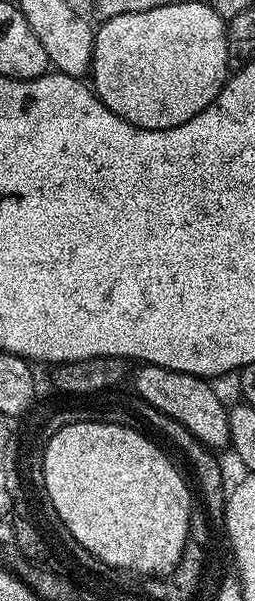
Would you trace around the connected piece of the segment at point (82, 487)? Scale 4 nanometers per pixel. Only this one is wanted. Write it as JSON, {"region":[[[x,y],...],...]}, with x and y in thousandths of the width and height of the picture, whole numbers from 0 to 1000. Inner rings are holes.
{"region":[[[380,697],[353,702],[298,702],[275,709],[243,710],[212,717],[208,724],[184,732],[169,750],[169,794],[188,824],[204,830],[204,844],[220,844],[227,860],[263,874],[267,884],[294,892],[294,897],[365,927],[388,927],[400,932],[404,940],[435,940],[443,947],[506,950],[525,957],[631,957],[682,948],[737,905],[753,840],[729,832],[722,817],[706,817],[706,804],[678,795],[671,780],[643,777],[635,765],[612,764],[612,755],[580,750],[573,739],[549,737],[549,729],[522,724],[486,724],[486,715],[459,714],[443,699],[431,697],[416,697],[416,700]]]}

